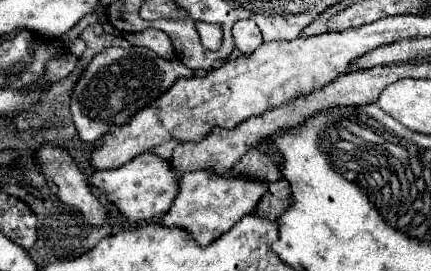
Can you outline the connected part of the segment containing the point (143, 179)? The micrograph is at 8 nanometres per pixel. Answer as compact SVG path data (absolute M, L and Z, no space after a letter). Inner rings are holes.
M151 152L139 154L115 170L97 170L93 176L89 176L89 184L99 188L99 192L105 194L105 198L113 202L129 222L161 218L177 196L177 176L171 176L167 160Z

